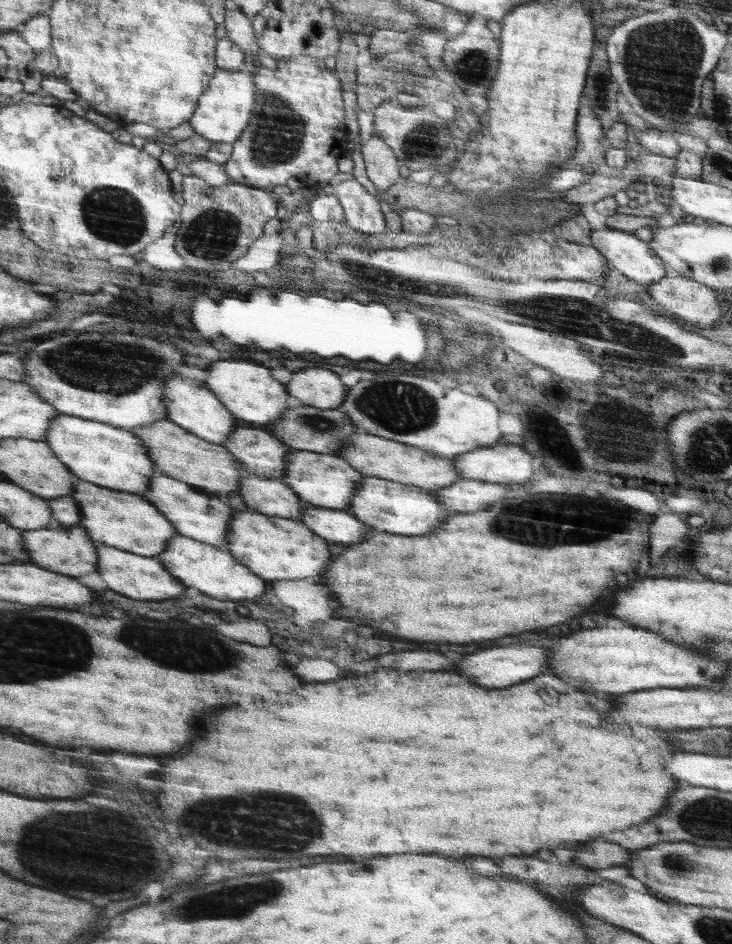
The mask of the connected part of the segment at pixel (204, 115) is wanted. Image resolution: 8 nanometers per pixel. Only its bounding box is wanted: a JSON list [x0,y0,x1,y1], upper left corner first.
[191,67,256,143]

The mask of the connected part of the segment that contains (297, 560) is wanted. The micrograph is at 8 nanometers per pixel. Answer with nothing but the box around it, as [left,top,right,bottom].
[221,509,332,581]

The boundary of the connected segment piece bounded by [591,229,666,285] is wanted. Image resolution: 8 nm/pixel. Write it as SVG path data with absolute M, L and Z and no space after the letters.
M598 230L591 245L602 252L614 270L640 284L654 284L666 276L661 257L646 241L621 230Z

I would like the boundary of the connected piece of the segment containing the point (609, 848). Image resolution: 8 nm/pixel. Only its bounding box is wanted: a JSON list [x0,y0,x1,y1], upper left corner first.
[574,840,632,868]

